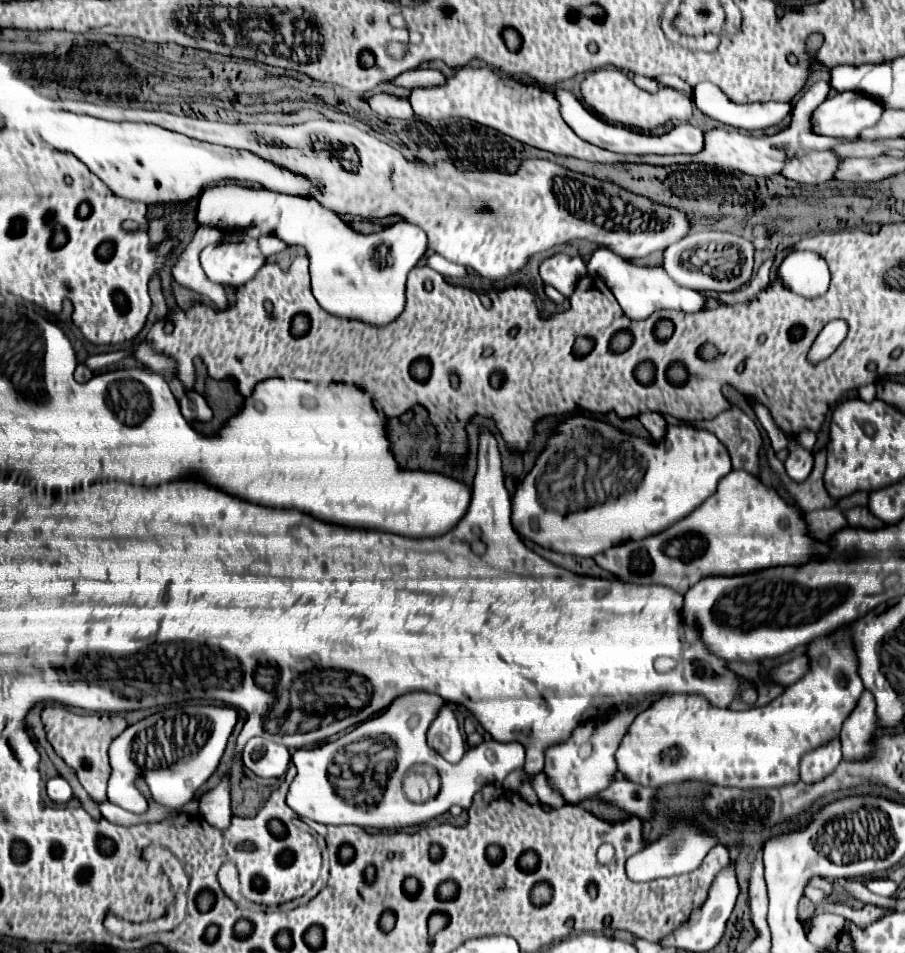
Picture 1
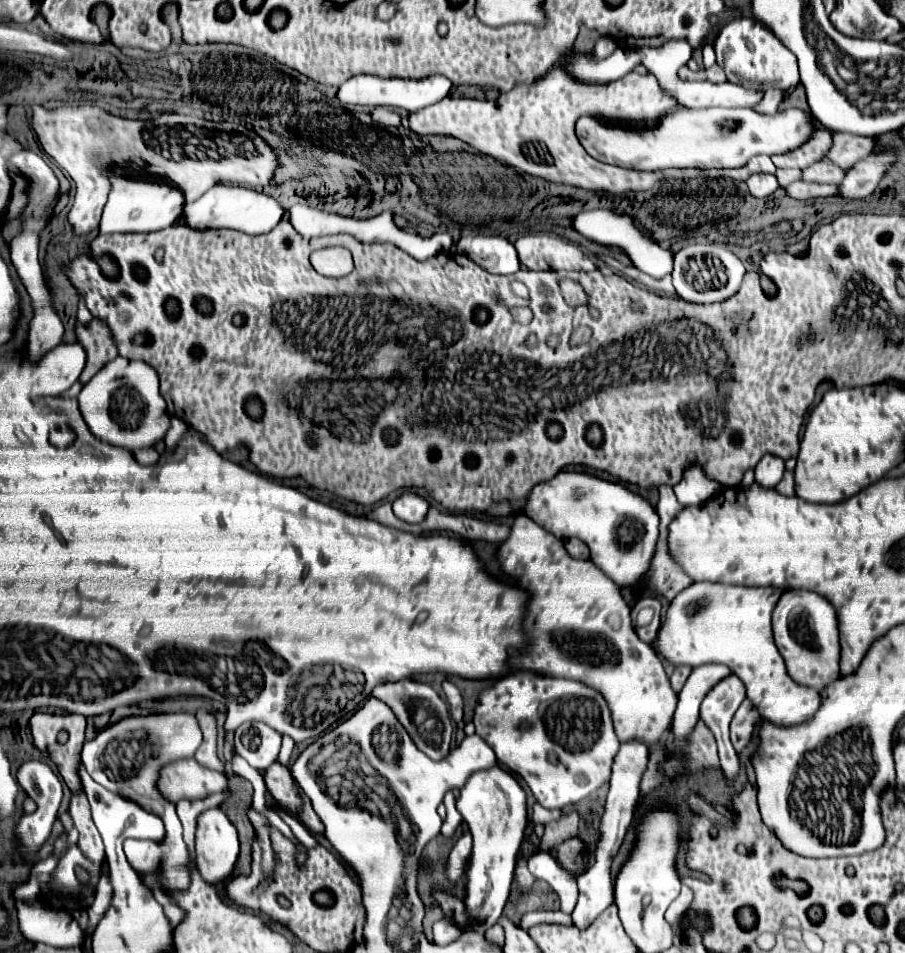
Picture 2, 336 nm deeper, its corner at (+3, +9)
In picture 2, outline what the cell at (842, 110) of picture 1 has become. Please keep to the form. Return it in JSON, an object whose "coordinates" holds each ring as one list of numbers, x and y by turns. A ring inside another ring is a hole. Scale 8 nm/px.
{"coordinates":[[789,107,775,115,761,115,753,109,677,109,671,117,665,115,657,129,619,129,603,127,595,117,581,117,577,121,577,137,585,151,597,161,639,169,657,171,667,167,743,167,755,155,779,155,799,149,815,133,811,113]]}

